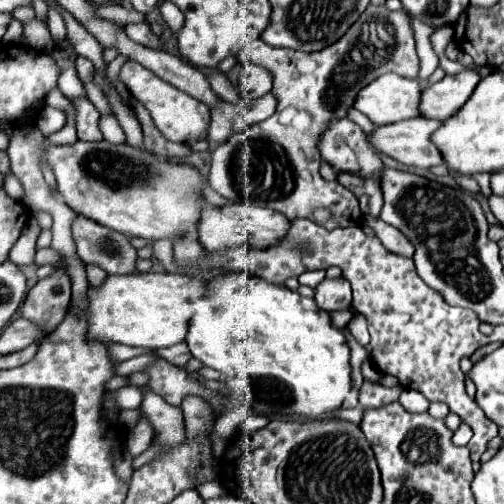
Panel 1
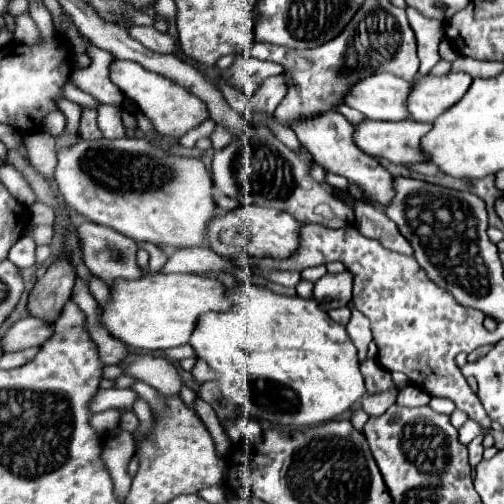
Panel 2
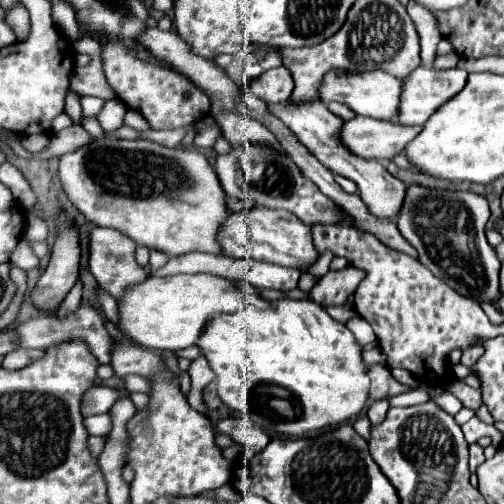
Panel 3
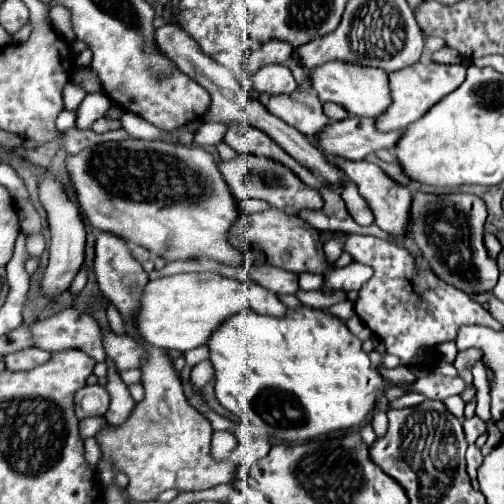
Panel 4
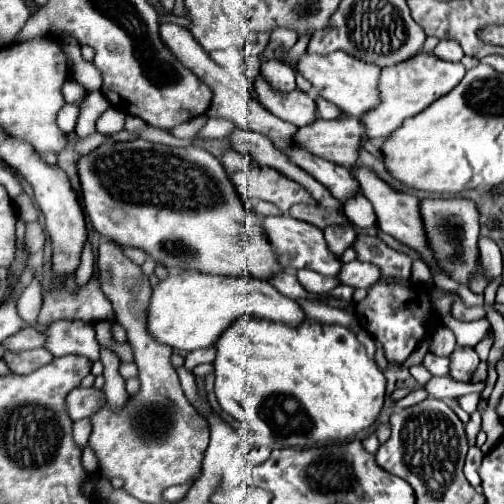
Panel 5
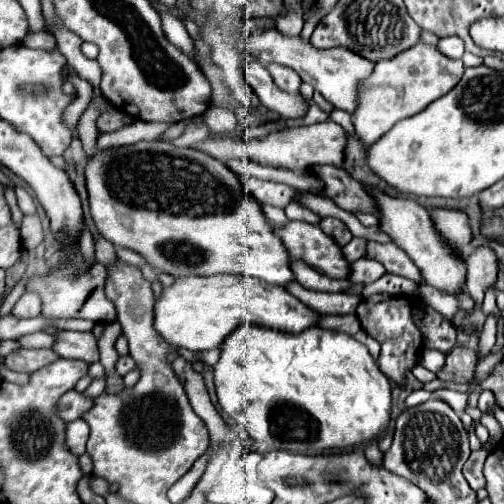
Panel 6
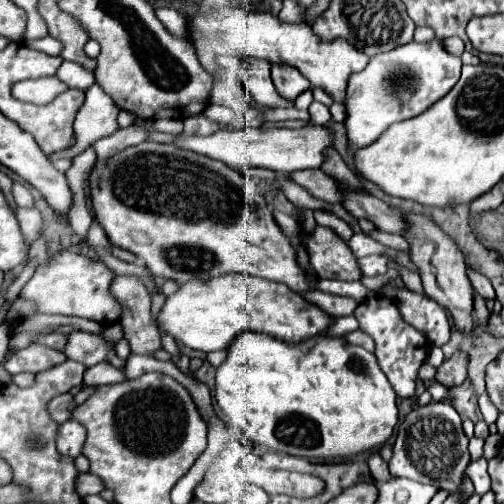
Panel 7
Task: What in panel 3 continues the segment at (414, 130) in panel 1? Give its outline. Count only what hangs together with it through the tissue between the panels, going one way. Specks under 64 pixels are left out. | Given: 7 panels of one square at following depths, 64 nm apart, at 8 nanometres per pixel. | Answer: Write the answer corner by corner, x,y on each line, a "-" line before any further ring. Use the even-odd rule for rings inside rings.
356,116
342,124
338,140
358,158
390,160
420,132
420,126
400,126
388,120

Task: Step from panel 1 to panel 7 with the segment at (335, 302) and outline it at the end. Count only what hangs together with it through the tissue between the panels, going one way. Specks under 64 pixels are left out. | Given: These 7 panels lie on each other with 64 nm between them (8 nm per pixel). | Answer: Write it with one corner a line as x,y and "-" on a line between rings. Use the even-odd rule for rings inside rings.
366,256
366,258
360,258
360,268
362,268
364,276
386,274
388,260
386,260
386,256

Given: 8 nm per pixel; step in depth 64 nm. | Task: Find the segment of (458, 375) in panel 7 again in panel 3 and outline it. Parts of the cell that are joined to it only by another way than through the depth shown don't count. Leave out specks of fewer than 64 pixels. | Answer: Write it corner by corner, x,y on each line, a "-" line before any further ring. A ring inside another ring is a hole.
470,346
470,348
462,350
460,364
464,364
464,366
474,366
482,354
484,354
484,348
482,348
482,346

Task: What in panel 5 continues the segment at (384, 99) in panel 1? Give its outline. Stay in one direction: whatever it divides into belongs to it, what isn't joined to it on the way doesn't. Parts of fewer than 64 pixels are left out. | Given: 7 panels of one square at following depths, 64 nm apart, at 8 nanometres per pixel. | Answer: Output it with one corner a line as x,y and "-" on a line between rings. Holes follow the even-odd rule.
336,50
336,52
328,54
328,56
304,52
298,58
296,68
298,68
298,74
302,74
320,92
320,96
324,100
336,104
350,118
360,118
364,110
368,110
368,108
378,104
376,80
378,80
380,68
376,64
362,62
362,60
342,52
342,50

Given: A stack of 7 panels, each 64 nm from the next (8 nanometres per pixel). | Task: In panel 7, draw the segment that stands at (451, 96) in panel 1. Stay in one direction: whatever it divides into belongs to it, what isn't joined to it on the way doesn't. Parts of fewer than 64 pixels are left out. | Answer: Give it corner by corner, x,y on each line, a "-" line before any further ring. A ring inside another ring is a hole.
434,38
426,44
408,42
390,52
370,58
364,72
348,80
346,90
346,136
352,150
372,144
390,124
414,118
426,112
434,102
444,98
460,78
460,56
446,52
444,44

